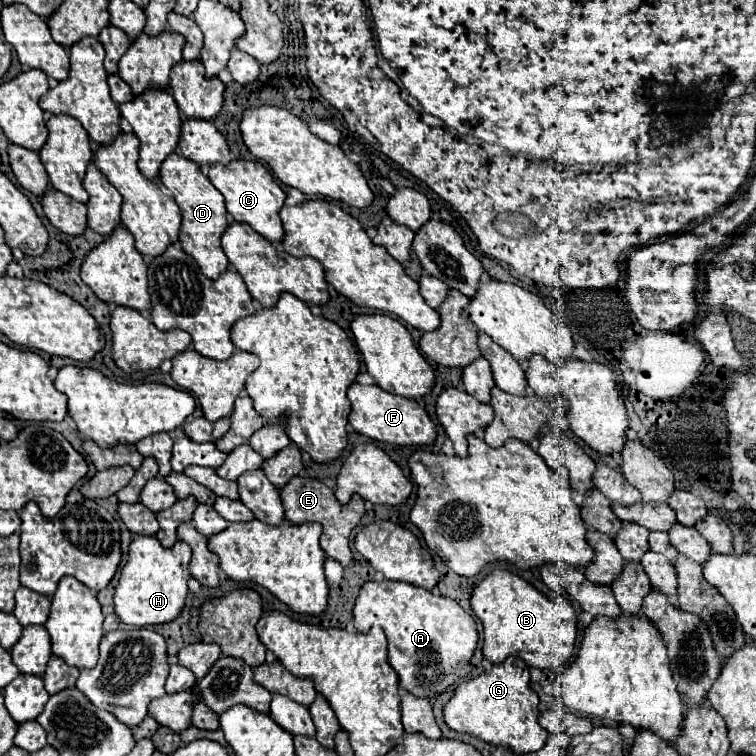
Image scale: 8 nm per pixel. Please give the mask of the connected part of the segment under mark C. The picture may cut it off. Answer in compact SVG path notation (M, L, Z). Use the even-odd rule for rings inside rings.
M232 160L228 164L212 164L208 172L210 182L220 190L226 200L226 210L232 214L236 222L248 222L258 234L262 234L270 242L280 242L284 236L280 222L280 208L284 206L284 190L274 182L268 168L260 162L252 160Z

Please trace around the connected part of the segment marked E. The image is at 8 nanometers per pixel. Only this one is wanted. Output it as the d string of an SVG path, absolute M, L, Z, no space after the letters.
M296 476L284 488L280 488L280 496L282 496L282 504L286 508L286 520L288 522L292 522L292 524L320 522L324 526L320 546L326 552L326 556L338 560L342 566L352 564L354 558L352 558L348 536L352 534L352 530L356 528L356 524L360 522L360 518L364 514L364 500L358 494L352 496L348 504L340 504L334 496L334 490L324 486L320 480L308 478L308 476Z

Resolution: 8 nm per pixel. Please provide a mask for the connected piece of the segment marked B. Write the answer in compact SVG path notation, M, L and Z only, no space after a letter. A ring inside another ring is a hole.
M494 568L472 590L470 606L484 626L482 654L490 662L520 656L528 666L554 668L566 664L576 642L576 612L566 600L550 600L530 582L506 568Z

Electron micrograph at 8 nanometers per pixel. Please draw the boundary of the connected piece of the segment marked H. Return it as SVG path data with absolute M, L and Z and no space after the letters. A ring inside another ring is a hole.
M136 534L128 546L128 560L120 572L114 594L114 606L120 620L136 628L174 620L180 614L188 592L188 562L190 548L182 540L178 540L172 548L162 548L154 536Z

